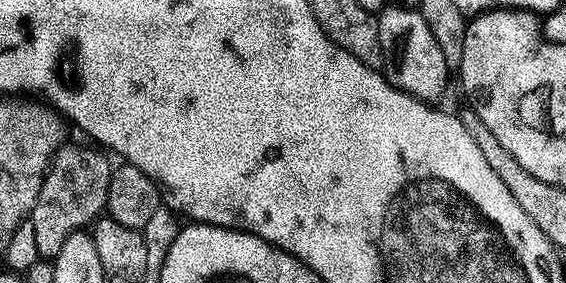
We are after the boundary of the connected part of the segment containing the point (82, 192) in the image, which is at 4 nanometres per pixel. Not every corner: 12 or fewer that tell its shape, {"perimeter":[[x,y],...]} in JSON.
{"perimeter":[[61,145],[30,216],[41,257],[108,206],[113,168]]}

